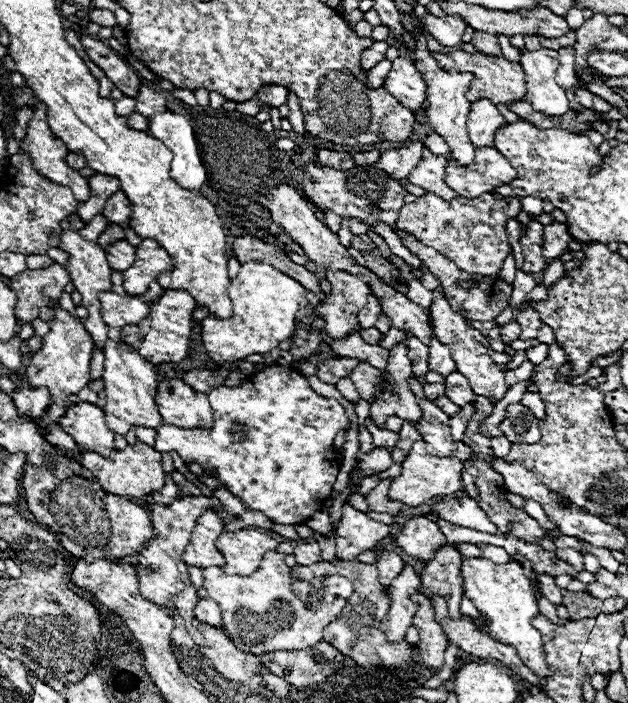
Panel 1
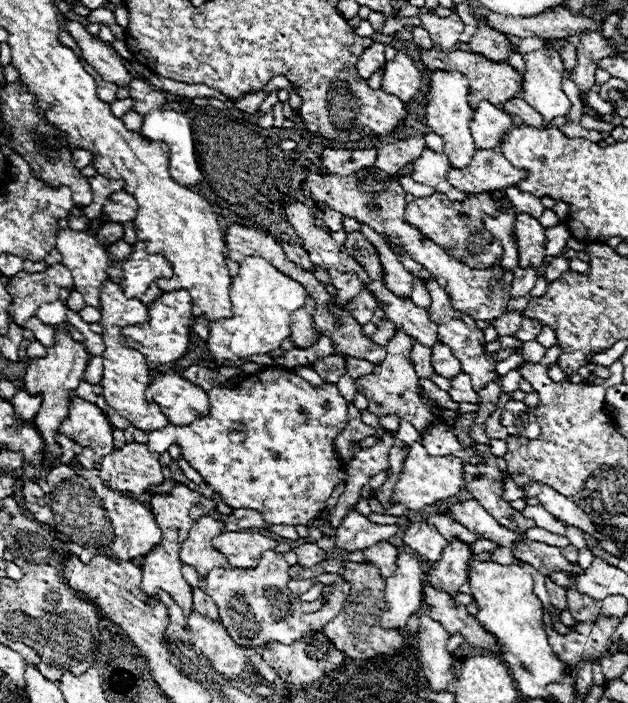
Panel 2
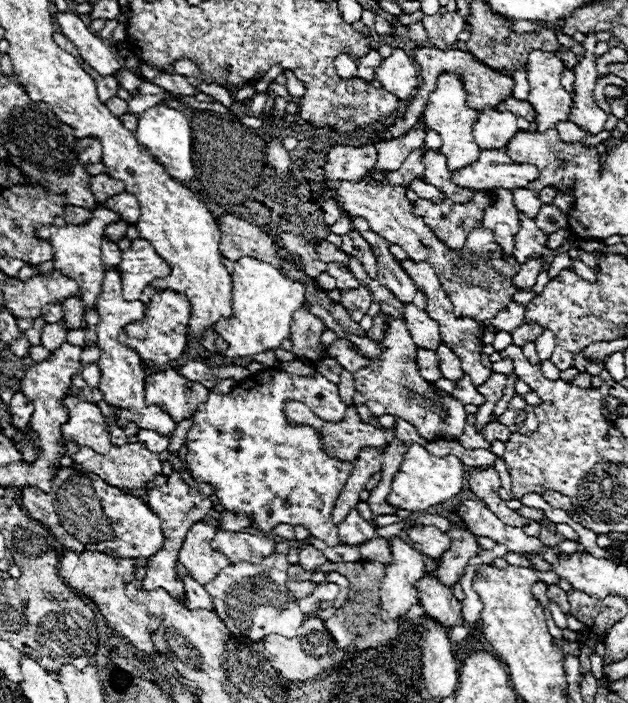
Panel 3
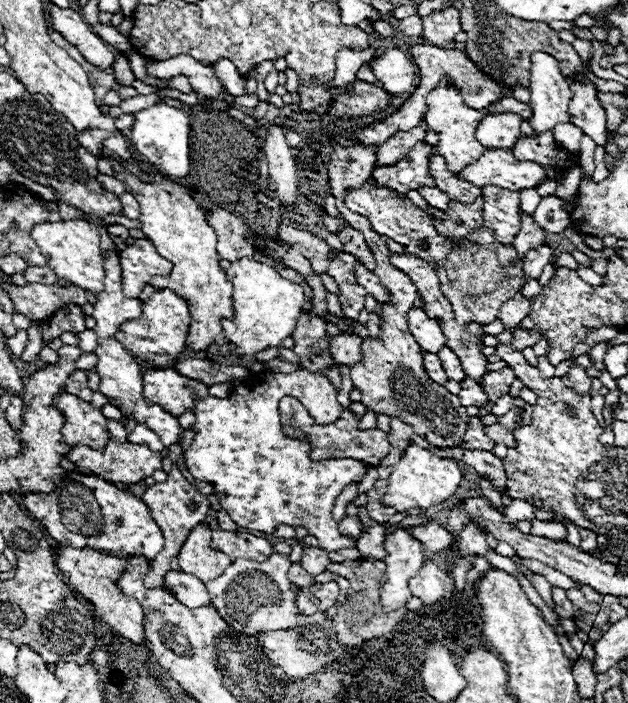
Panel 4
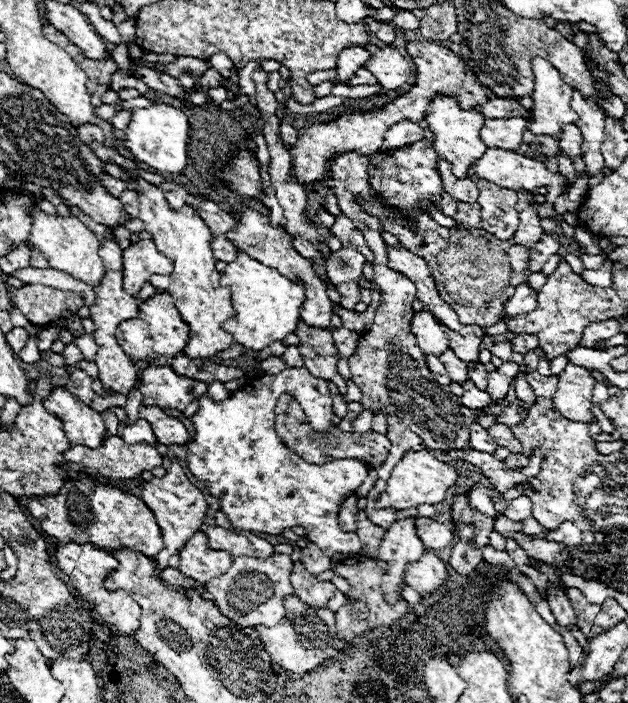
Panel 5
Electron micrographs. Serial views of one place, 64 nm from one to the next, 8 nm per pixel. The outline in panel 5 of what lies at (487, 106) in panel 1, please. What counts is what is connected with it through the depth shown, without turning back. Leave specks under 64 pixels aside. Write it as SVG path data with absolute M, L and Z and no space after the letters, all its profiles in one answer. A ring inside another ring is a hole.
M486 118L484 128L480 130L480 138L488 148L508 148L518 152L524 144L522 132L528 128L526 118Z

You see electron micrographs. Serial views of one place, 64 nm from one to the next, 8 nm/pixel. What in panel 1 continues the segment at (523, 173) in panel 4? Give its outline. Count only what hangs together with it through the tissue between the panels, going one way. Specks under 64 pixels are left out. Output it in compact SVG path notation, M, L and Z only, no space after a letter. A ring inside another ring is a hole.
M478 148L470 166L458 168L454 160L448 160L446 184L464 198L492 192L502 184L510 184L518 178L518 172L496 148Z

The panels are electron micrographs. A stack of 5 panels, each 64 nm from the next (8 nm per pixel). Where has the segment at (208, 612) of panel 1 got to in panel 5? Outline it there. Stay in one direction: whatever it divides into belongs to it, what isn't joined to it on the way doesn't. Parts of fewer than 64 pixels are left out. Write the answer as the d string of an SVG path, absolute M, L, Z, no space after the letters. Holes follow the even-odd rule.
M166 568L166 570L160 574L160 578L162 578L166 584L172 584L174 588L176 588L176 586L182 586L182 588L196 588L196 586L198 586L196 582L192 582L192 578L186 578L186 576L180 574L176 568Z

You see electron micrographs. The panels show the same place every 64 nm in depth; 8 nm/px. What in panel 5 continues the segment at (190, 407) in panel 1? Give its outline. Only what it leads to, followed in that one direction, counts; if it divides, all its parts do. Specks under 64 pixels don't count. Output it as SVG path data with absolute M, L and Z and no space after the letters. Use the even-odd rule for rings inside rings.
M150 364L140 372L142 384L140 392L144 396L144 406L160 406L160 408L176 408L184 410L190 402L204 396L208 386L198 380L188 380L184 376L176 376L170 366L154 366Z

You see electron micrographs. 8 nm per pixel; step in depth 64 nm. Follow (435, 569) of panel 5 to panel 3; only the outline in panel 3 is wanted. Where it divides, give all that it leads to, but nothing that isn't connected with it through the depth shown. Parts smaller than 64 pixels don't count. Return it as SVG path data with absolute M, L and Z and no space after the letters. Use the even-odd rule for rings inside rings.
M426 572L414 586L428 616L436 618L444 626L462 624L462 604L454 598L452 586L444 586L434 572Z

